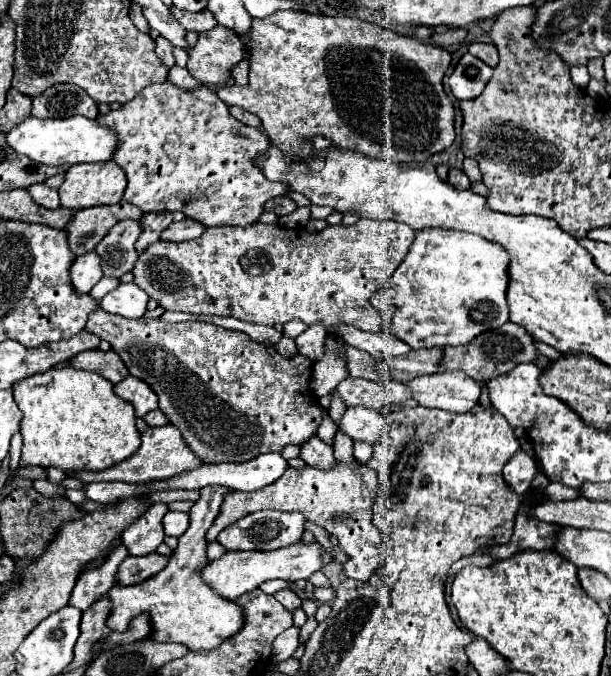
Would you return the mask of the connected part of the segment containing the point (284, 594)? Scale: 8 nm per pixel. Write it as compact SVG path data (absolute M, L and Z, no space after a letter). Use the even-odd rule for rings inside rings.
M284 589L284 591L278 591L276 595L274 595L288 611L296 611L298 607L302 607L302 601L296 597L296 593L294 591L290 591L290 589Z

